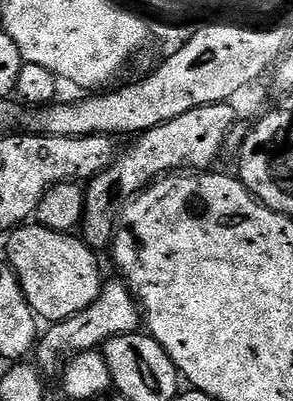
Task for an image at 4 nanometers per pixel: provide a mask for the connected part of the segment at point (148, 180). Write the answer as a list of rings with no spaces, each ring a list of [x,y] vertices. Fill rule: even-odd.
[[[226,102],[189,109],[189,113],[181,113],[181,117],[165,121],[165,125],[142,132],[124,155],[122,152],[110,167],[86,184],[85,213],[81,224],[83,242],[92,249],[106,248],[112,242],[124,207],[144,189],[150,188],[156,179],[184,169],[210,168],[207,166],[218,157],[219,150],[224,150],[227,135],[236,126],[237,119],[231,106]]]

